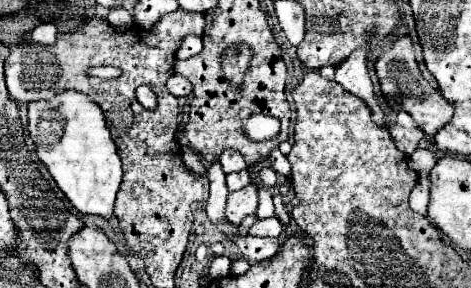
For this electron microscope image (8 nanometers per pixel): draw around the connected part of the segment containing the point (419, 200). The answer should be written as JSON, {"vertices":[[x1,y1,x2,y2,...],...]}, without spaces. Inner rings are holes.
{"vertices":[[419,179,417,185,411,191,409,205,411,205,413,211,425,215,427,213,427,205,429,205,427,201,429,201,429,179]]}

